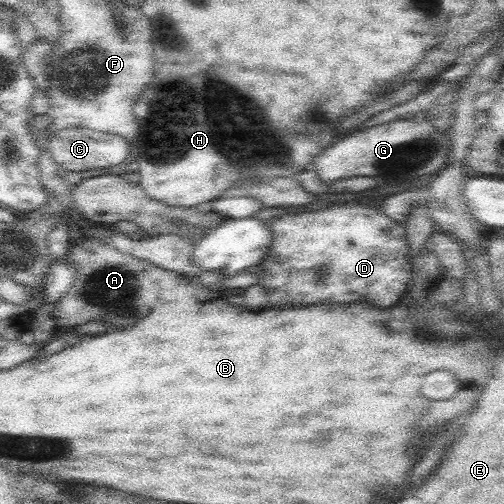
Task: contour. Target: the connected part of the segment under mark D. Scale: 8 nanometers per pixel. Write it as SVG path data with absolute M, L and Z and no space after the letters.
M334 204L317 212L283 214L273 218L270 227L272 243L258 264L261 269L259 283L268 294L269 307L340 305L367 301L378 309L389 308L404 294L412 277L404 228L381 210L359 204Z

